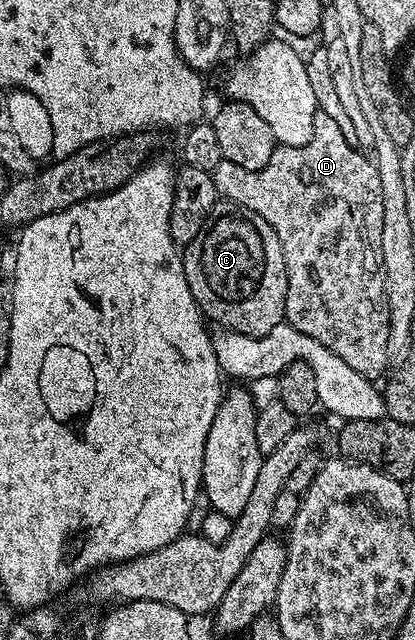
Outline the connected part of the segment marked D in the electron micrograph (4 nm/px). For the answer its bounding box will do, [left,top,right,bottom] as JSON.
[209,109,389,380]

